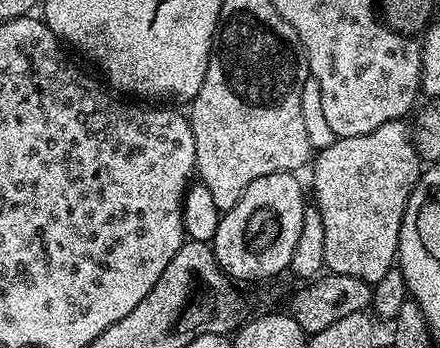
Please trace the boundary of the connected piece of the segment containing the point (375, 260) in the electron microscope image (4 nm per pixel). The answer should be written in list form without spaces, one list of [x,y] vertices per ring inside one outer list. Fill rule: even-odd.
[[[400,120],[381,124],[365,136],[336,138],[329,148],[318,151],[313,158],[315,171],[311,174],[311,186],[315,189],[313,204],[321,212],[321,224],[325,224],[324,267],[332,274],[353,276],[374,284],[393,269],[399,252],[399,233],[409,204],[409,196],[419,183],[421,159],[411,140],[408,123]]]

